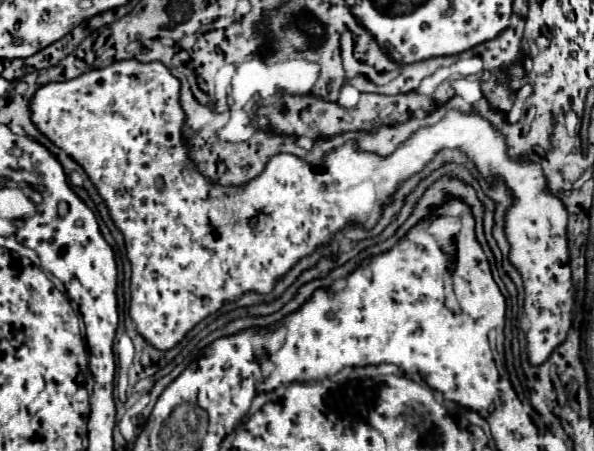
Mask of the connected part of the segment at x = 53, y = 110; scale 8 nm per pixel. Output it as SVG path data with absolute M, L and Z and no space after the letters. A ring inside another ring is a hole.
M123 59L103 69L91 69L71 81L41 85L29 101L33 125L85 169L91 183L103 197L113 223L123 233L127 259L131 263L129 315L137 333L149 345L155 345L155 349L173 349L199 321L211 313L217 313L223 303L235 301L247 291L261 295L271 293L275 283L281 281L299 263L299 259L315 253L319 245L329 245L333 237L349 223L355 223L363 229L373 229L381 217L381 209L391 205L399 185L405 183L411 175L423 171L423 167L431 163L439 149L463 151L487 181L503 181L515 197L505 213L505 237L511 247L509 261L521 273L525 287L523 309L531 323L527 331L529 363L539 367L549 359L553 349L565 341L571 329L571 311L575 303L575 287L571 281L565 237L567 209L563 207L561 199L549 191L541 165L525 157L509 157L505 135L477 111L463 113L449 109L439 123L419 129L387 157L361 151L357 149L355 141L347 141L339 149L329 151L324 157L324 163L327 164L319 166L318 170L291 153L277 153L267 161L259 177L251 179L242 187L234 187L243 190L241 193L227 193L221 199L211 199L224 195L224 188L218 184L211 188L211 183L201 173L197 173L195 163L189 159L189 149L183 141L183 125L187 115L179 103L179 91L181 81L161 61L141 63L135 59ZM157 177L165 181L163 189L157 189ZM363 191L371 191L371 219L375 221L363 221ZM211 223L217 225L217 231L209 229ZM219 269L223 269L223 279L217 277Z

